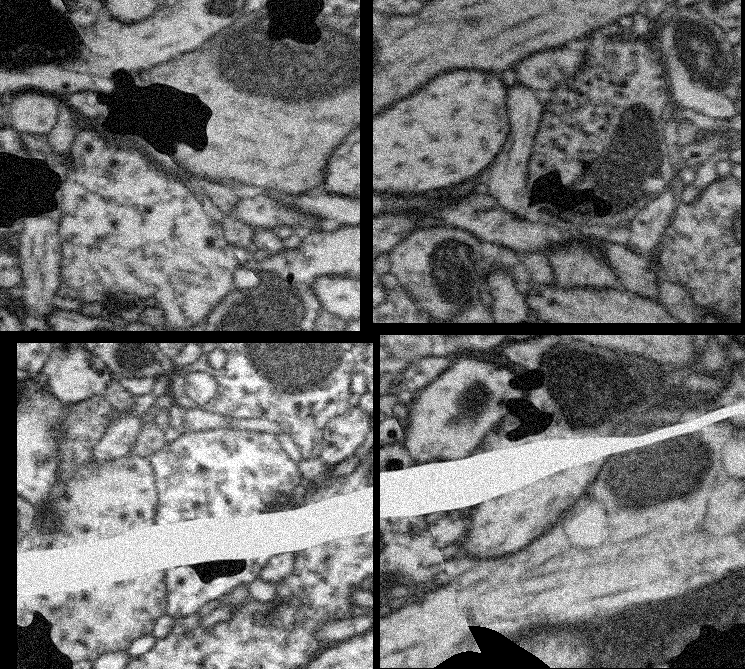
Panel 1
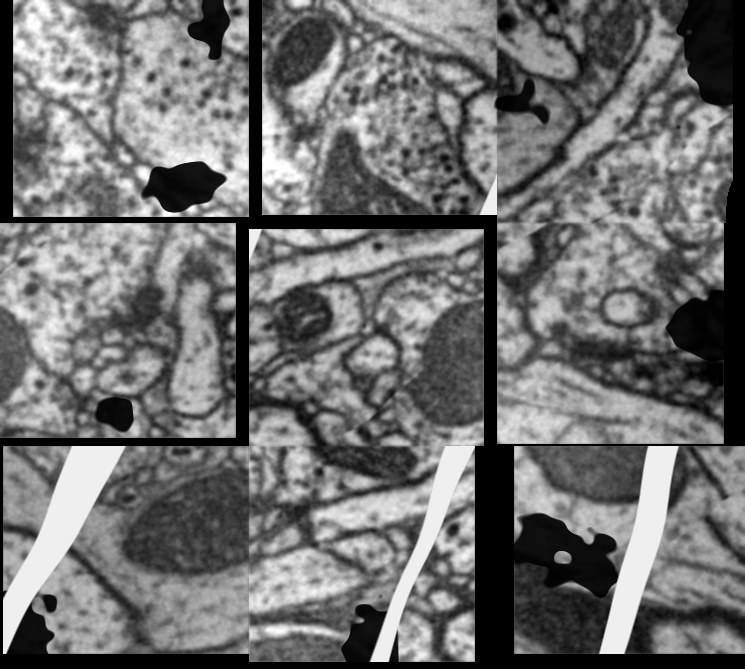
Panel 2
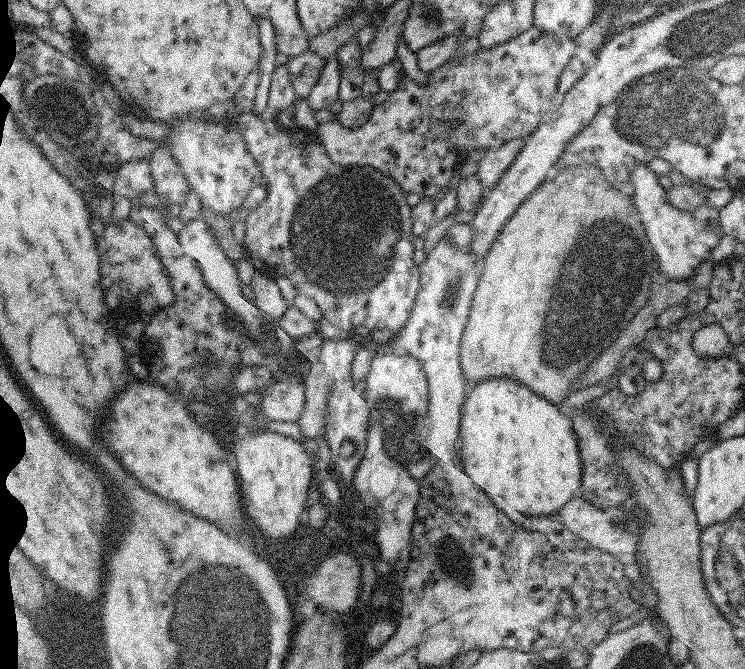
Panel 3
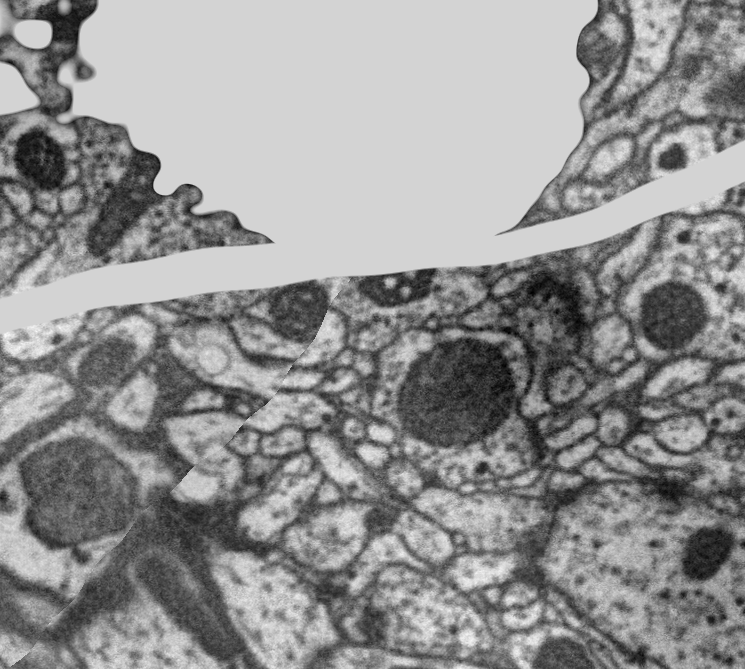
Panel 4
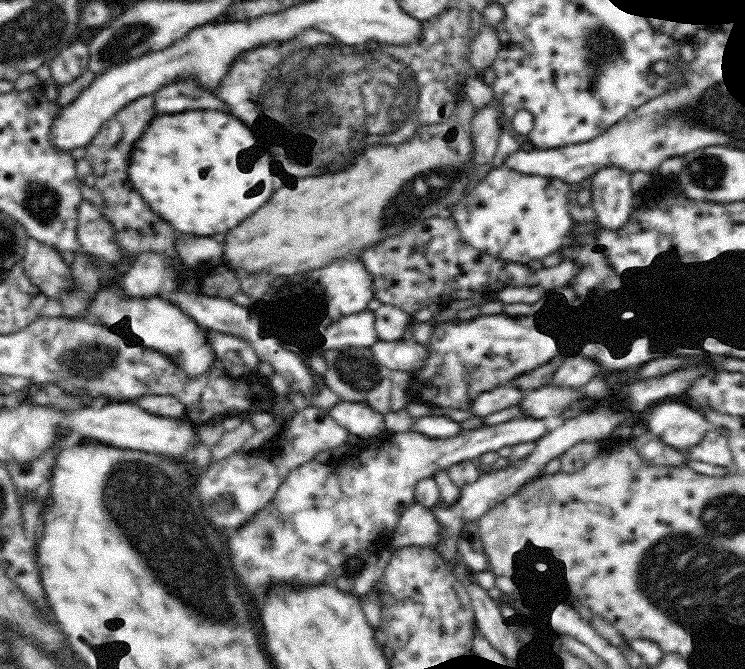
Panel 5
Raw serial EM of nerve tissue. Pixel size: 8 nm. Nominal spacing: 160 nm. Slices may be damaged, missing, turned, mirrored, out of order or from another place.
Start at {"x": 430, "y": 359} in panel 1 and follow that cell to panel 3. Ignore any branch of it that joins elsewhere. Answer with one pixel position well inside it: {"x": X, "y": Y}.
{"x": 283, "y": 402}

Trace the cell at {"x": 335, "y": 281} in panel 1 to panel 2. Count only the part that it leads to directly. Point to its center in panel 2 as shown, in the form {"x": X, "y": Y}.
{"x": 375, "y": 355}

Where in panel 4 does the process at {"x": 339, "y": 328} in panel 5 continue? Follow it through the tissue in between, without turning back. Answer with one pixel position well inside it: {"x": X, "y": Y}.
{"x": 257, "y": 339}

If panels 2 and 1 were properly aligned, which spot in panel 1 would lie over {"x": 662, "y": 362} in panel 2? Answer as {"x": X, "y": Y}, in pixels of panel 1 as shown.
{"x": 340, "y": 611}

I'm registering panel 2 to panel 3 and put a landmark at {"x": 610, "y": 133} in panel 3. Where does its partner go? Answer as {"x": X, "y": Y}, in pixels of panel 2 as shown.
{"x": 587, "y": 92}

